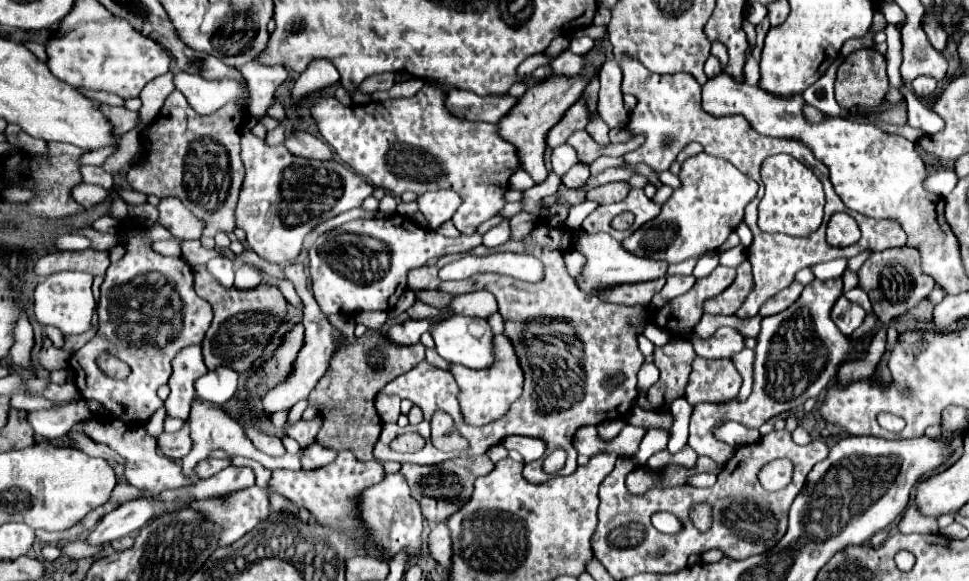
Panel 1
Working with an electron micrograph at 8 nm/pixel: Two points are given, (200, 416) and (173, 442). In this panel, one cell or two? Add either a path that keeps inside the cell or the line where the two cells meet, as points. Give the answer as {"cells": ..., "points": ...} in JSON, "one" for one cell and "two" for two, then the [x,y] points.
{"cells":"two","points":[[180,462],[191,452],[192,449],[192,441],[190,438],[188,420]]}

